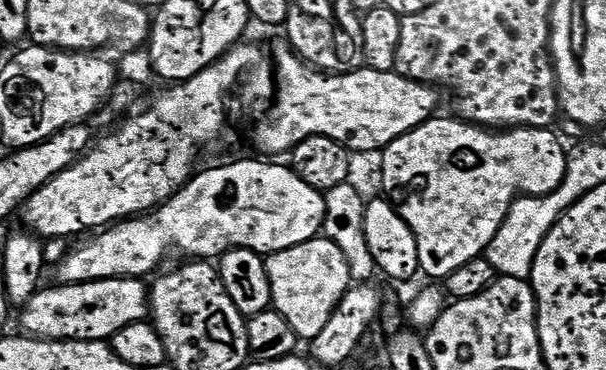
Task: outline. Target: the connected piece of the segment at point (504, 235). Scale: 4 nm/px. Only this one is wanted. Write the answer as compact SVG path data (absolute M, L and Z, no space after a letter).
M571 185L568 186L570 197L565 194L564 188L560 188L553 193L548 193L546 197L522 195L513 202L507 219L503 219L503 227L499 227L495 239L491 239L489 248L483 254L497 275L529 281L535 255L543 239L547 239L551 227L555 227L557 220L573 206L574 199L580 197L583 192L582 186Z

